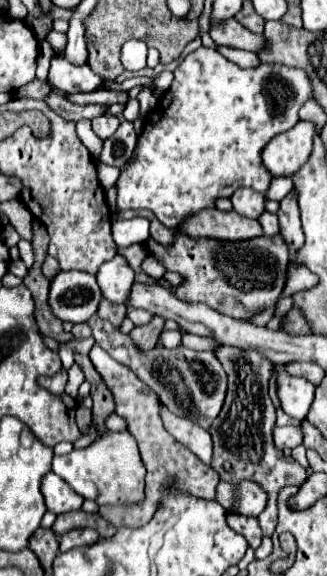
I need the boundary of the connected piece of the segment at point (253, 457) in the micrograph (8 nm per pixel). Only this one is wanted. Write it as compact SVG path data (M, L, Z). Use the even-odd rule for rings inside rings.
M218 346L214 350L216 358L220 360L226 376L228 376L228 390L224 406L218 414L218 418L210 426L212 434L212 462L210 466L220 474L220 480L224 482L240 482L240 480L252 480L258 482L268 492L268 506L258 516L260 528L264 536L272 536L278 520L278 492L288 486L300 486L308 474L298 462L290 456L284 456L284 452L276 450L272 444L272 428L276 424L276 410L272 406L272 400L268 396L268 382L272 376L274 364L262 356L256 350L242 350L234 346ZM224 462L230 462L230 472L224 470Z

